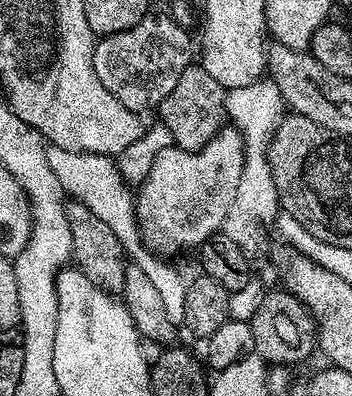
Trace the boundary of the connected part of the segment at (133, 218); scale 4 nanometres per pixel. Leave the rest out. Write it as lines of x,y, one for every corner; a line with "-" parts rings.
50,144
46,148
47,161
55,177
59,177
59,185
63,185
66,196
70,200
87,205
95,217
101,218
106,225
111,225
111,233
119,237
126,256
147,273
147,277
155,284
159,298
163,300
163,309
167,309
167,317
174,325
184,324
185,321
185,289
186,276
181,276
173,267
164,263
164,258
156,259
145,248
146,240
137,222
137,204
130,184
125,182
116,162
107,155
89,154
86,151
63,149
61,146

